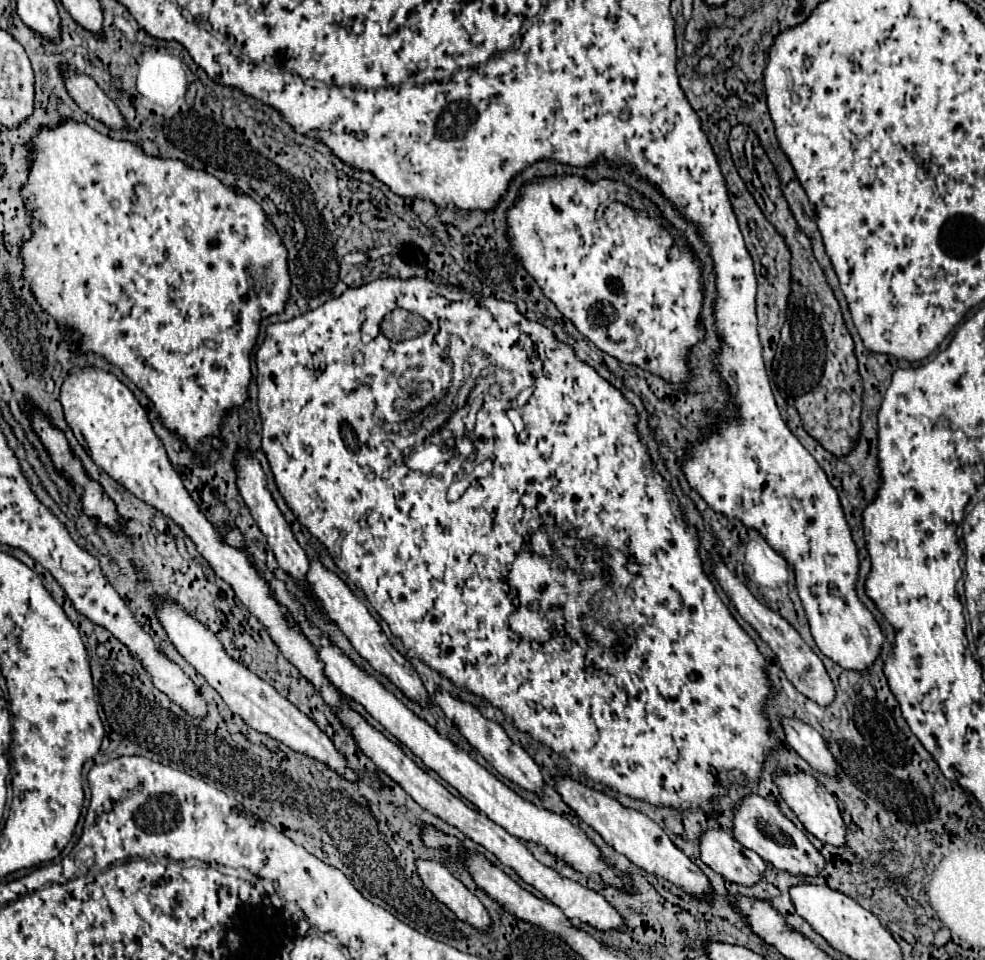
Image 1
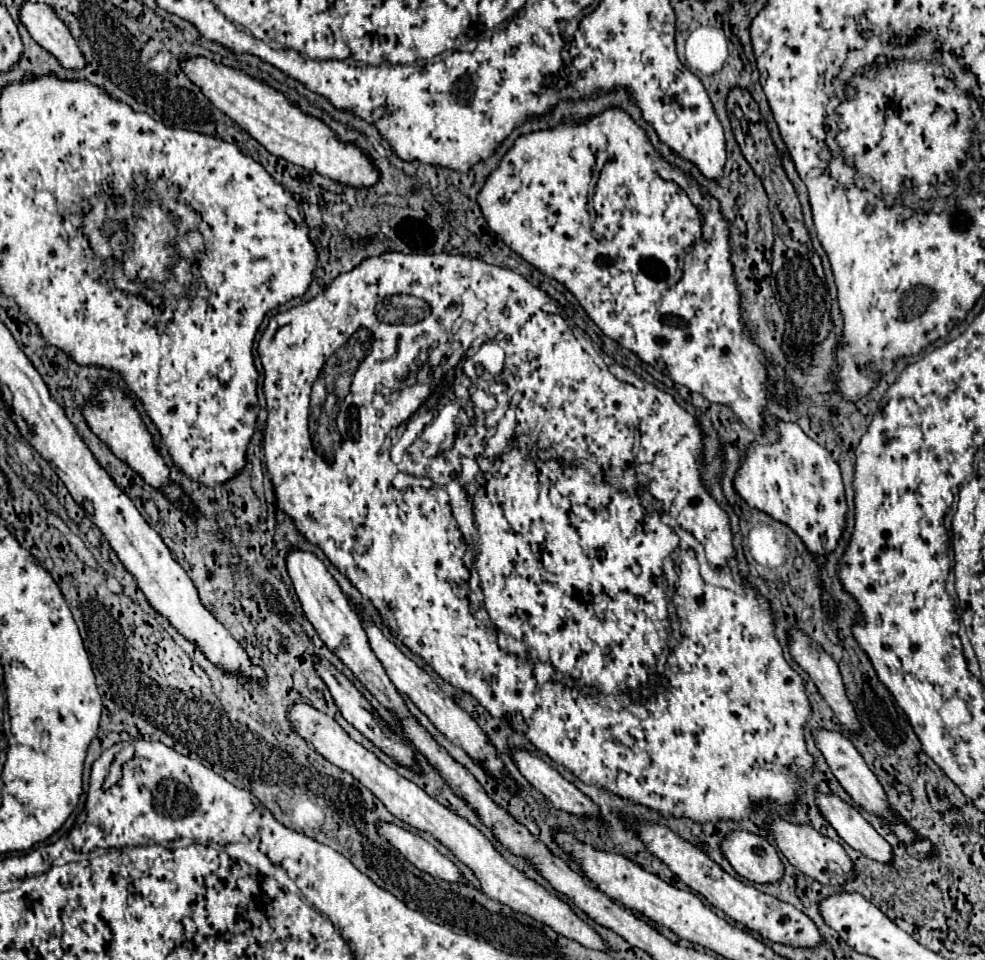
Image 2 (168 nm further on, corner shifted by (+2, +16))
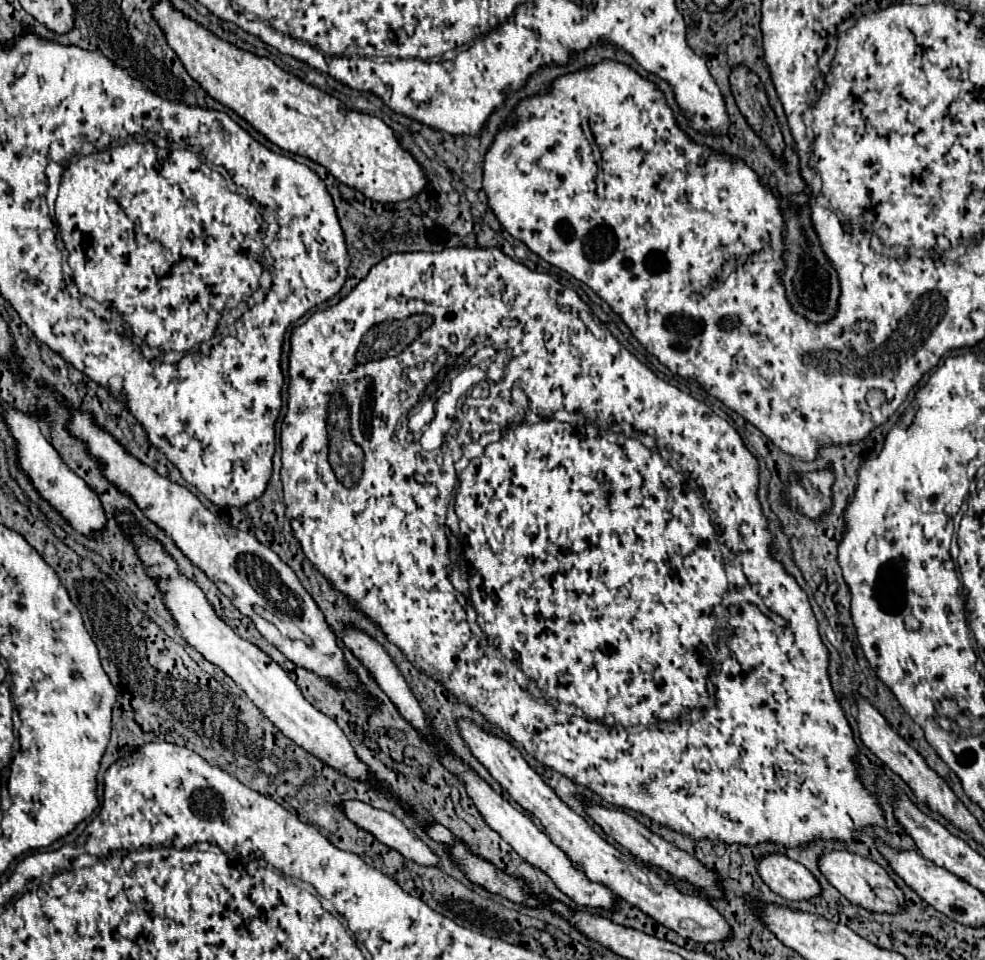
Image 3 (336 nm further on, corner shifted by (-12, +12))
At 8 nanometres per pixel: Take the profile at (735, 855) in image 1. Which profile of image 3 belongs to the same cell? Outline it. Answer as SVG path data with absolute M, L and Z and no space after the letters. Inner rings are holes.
M768 852L768 854L762 854L758 860L756 860L756 868L758 868L758 874L760 878L764 880L764 884L780 894L782 898L786 900L808 900L812 896L818 896L820 894L820 884L816 882L816 878L796 860L790 860L786 854L782 852Z

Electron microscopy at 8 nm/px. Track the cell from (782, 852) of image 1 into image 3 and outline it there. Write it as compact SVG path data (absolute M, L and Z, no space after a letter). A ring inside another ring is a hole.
M824 850L818 856L818 868L824 874L824 878L852 904L860 904L862 908L872 912L896 912L898 908L902 908L904 902L902 890L892 882L886 870L870 858L852 854L848 850Z

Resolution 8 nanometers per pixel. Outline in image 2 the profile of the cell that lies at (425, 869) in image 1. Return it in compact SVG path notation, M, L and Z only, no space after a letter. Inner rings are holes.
M378 822L376 832L382 838L386 838L416 868L420 868L420 870L424 870L432 876L438 876L442 880L448 880L448 882L466 884L466 880L462 878L462 874L454 866L454 862L450 862L430 842L416 836L414 832L404 830L404 828L400 828L396 824L390 824L390 822Z

